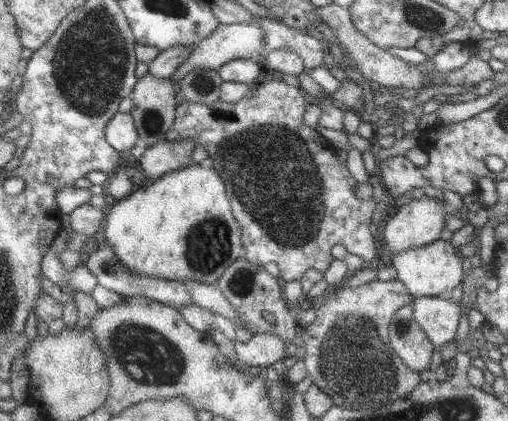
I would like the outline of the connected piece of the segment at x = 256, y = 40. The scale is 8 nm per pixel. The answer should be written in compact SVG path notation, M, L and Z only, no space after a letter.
M255 20L236 24L219 24L217 28L211 31L211 34L203 37L197 44L193 45L189 57L175 69L173 75L169 77L169 81L173 84L173 81L181 80L189 70L195 68L218 71L221 65L228 61L237 59L251 60L259 53L264 53L263 34L261 34L261 28L259 28L259 24Z

